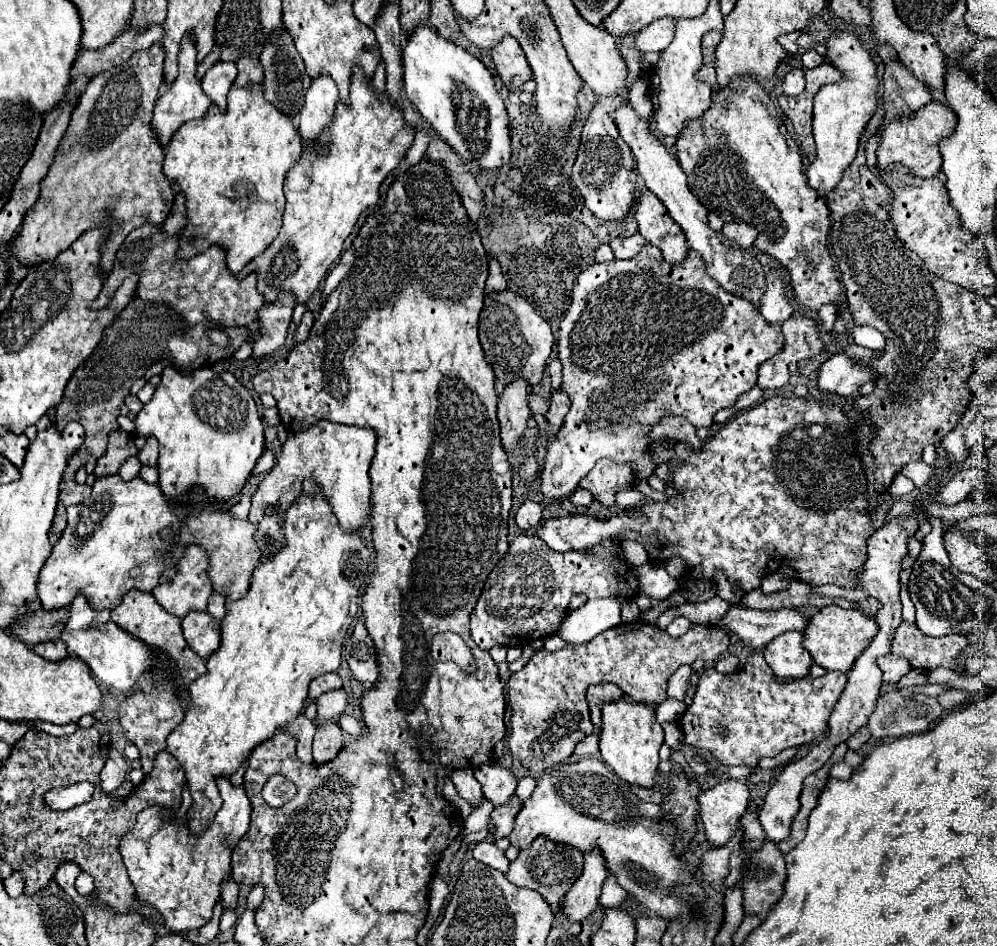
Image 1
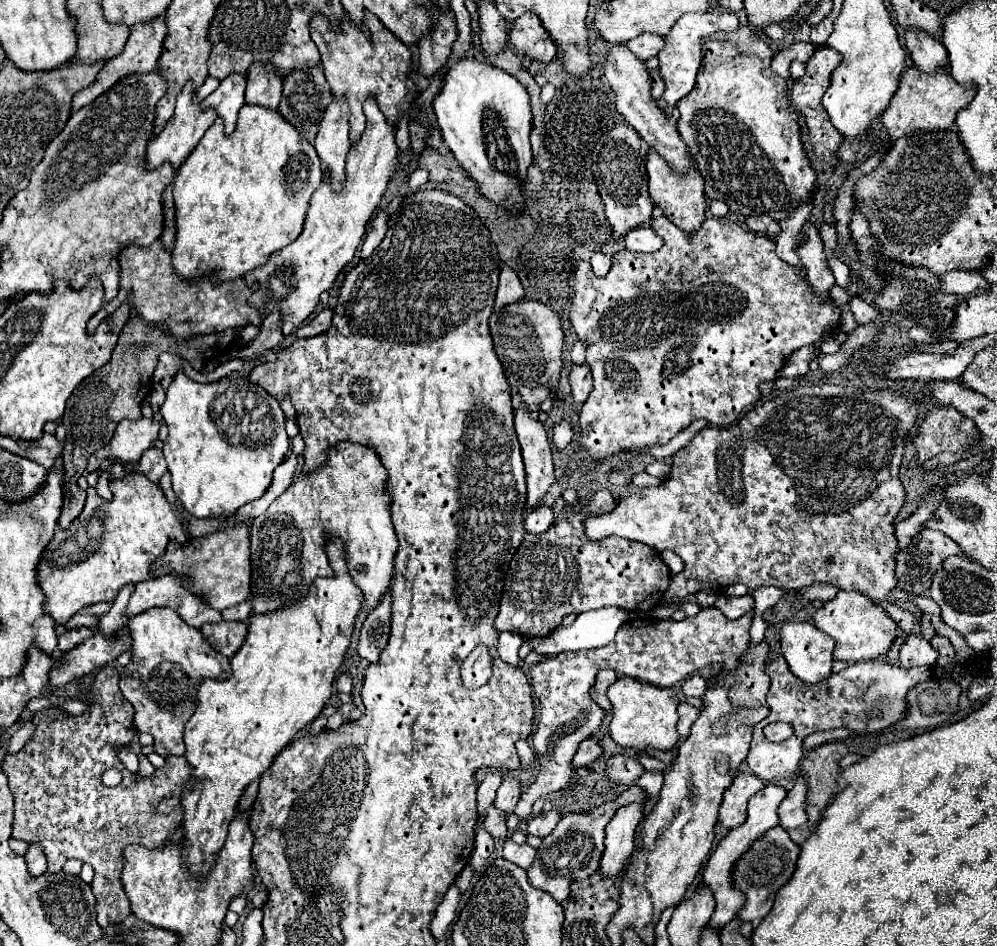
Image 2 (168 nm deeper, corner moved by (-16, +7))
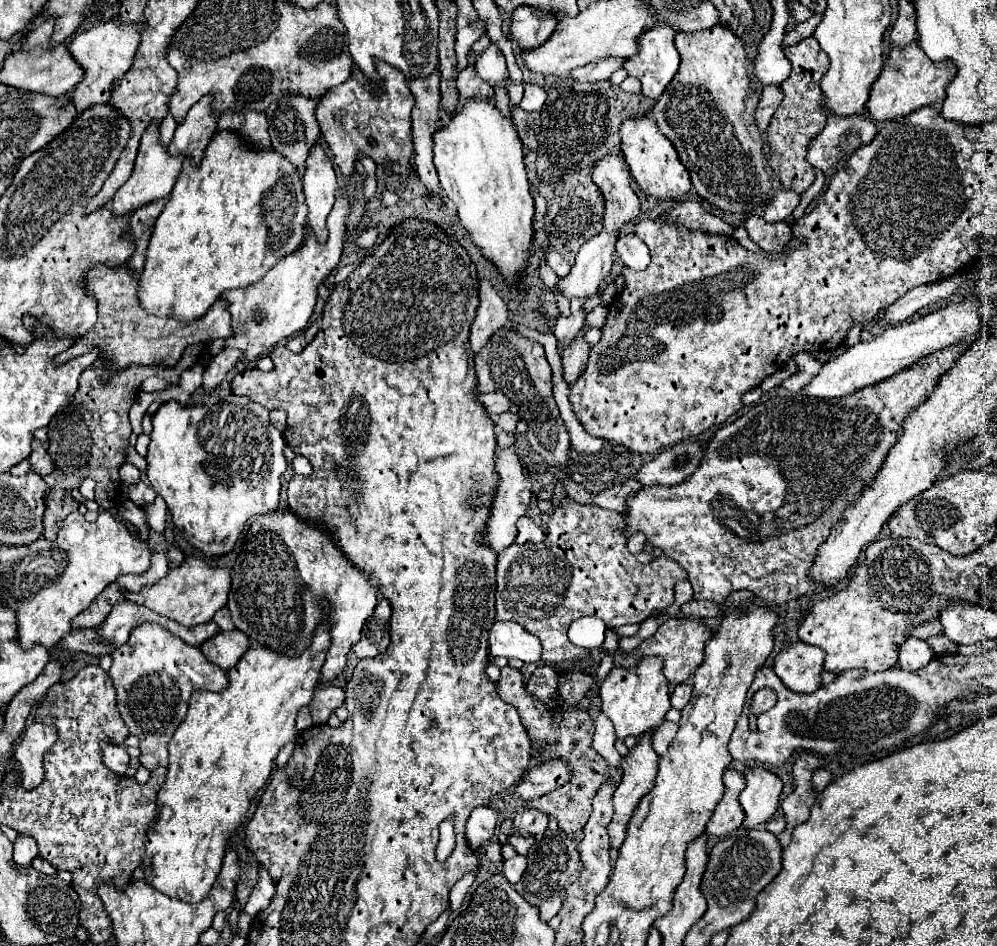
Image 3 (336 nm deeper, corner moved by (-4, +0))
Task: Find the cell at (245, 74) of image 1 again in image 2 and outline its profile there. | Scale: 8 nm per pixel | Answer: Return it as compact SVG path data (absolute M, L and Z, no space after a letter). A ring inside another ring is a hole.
M252 63L248 69L248 87L246 87L246 103L266 105L270 109L278 109L282 97L282 77L268 63Z

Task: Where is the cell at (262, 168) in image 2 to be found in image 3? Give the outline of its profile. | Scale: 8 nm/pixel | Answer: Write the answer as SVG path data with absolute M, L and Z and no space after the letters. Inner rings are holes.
M220 132L214 136L214 140L208 144L206 152L204 152L204 160L200 164L190 164L190 160L184 160L182 164L182 172L176 178L174 190L168 198L168 204L164 208L164 212L158 216L150 242L148 242L148 252L146 252L146 264L144 270L140 274L138 280L138 300L140 306L146 312L152 312L156 316L176 316L182 322L190 322L190 320L198 320L202 316L204 310L208 310L222 292L232 290L232 288L246 288L250 284L256 284L258 280L264 278L264 274L276 264L280 262L284 256L290 256L292 252L298 252L302 242L306 238L306 202L304 202L304 192L302 192L302 178L300 172L288 164L288 160L284 156L280 156L276 150L272 148L262 148L262 150L248 150L242 136L234 136L230 132Z

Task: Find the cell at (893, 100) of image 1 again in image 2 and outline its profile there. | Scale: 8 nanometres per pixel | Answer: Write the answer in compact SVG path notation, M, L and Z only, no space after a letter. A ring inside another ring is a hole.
M916 29L908 31L906 49L910 51L914 67L920 69L922 73L934 75L938 71L948 69L948 53L946 53L944 45L926 33L920 33Z

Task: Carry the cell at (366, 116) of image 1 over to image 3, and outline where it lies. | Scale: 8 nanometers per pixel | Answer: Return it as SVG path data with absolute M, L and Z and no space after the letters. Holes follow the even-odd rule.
M346 196L336 198L334 210L328 216L330 236L326 244L318 244L312 230L308 228L308 238L304 240L302 248L296 254L282 258L258 284L252 284L244 290L240 288L228 290L222 294L222 298L228 302L228 312L232 316L232 324L230 324L232 338L226 338L224 346L240 348L244 352L240 358L242 362L264 356L264 352L268 352L272 346L304 330L316 306L318 284L336 268L340 260L344 236L346 236L348 210L350 210L348 198Z

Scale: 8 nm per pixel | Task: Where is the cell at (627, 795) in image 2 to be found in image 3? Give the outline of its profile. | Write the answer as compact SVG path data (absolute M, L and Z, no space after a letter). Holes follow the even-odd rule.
M546 832L542 840L538 840L530 852L528 852L528 868L522 876L522 880L514 886L516 892L532 906L536 906L540 910L540 920L550 920L552 916L558 914L562 900L564 900L564 892L566 888L578 880L582 864L578 860L578 844L570 838L564 838L560 834L552 834Z

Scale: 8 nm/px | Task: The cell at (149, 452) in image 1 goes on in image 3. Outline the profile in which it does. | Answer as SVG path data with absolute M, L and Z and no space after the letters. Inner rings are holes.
M142 480L136 482L132 488L128 488L128 500L134 502L140 510L144 510L148 504L152 504L156 498L156 492L152 488L148 488Z

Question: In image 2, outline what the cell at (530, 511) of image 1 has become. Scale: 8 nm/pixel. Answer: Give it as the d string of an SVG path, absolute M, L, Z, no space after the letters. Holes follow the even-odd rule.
M540 503L536 509L532 509L524 519L524 529L528 533L544 533L554 523L554 513L548 505Z

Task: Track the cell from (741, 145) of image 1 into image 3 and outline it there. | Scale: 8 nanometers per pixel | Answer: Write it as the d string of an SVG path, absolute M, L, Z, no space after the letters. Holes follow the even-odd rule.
M720 24L698 32L678 32L676 36L678 38L674 44L680 54L680 68L672 78L672 84L668 84L668 88L664 90L664 96L660 96L660 100L654 104L652 116L660 132L676 146L682 164L690 172L694 190L706 202L734 214L762 216L764 206L772 194L772 184L770 176L764 170L762 138L754 120L760 94L750 82L750 60L746 60L744 44L732 28Z

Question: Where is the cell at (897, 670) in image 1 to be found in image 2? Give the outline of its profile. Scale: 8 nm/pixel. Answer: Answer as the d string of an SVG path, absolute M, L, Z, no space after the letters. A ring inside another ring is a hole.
M910 635L906 643L900 647L900 665L906 669L934 665L936 657L938 657L936 649L924 637Z

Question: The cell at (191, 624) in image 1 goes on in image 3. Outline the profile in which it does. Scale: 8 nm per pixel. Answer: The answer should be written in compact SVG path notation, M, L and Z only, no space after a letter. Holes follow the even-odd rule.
M232 630L216 634L200 650L212 664L220 666L222 670L230 670L238 664L238 660L248 648L250 648L248 636L244 636L244 632L240 630Z

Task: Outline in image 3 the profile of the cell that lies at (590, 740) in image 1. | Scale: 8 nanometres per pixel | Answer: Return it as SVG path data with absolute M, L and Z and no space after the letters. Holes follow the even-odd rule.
M550 760L548 764L542 764L538 768L532 768L526 772L516 786L516 794L522 800L532 800L538 798L546 792L552 792L554 788L560 788L566 784L570 778L570 768L562 760Z

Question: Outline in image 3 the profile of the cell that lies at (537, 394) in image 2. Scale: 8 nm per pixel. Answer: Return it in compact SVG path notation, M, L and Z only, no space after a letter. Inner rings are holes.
M490 392L490 394L478 394L476 400L484 406L484 410L494 416L494 414L502 414L502 412L508 412L510 408L510 400L502 394L502 392Z

